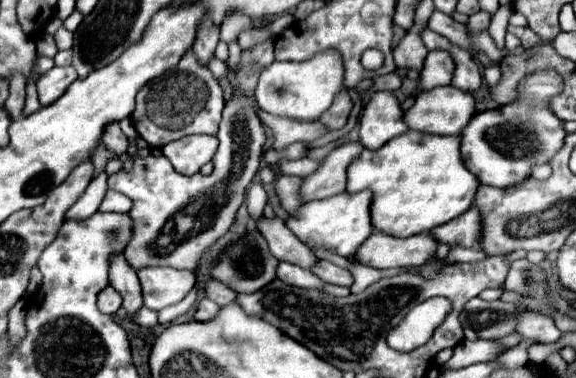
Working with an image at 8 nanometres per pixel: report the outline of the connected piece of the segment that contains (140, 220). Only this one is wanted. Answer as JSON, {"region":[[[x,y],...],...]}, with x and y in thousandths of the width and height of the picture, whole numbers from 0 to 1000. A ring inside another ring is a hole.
{"region":[[[405,241],[405,257],[391,272],[387,320],[380,331],[377,368],[387,373],[387,389],[377,394],[377,405],[370,415],[373,447],[363,468],[356,468],[349,458],[314,463],[300,447],[293,421],[269,415],[269,410],[238,415],[231,426],[234,437],[224,458],[207,452],[189,468],[189,500],[220,516],[231,532],[231,548],[224,558],[224,574],[231,585],[231,622],[224,632],[227,643],[220,643],[220,653],[217,653],[217,680],[231,712],[245,712],[245,706],[259,706],[259,701],[290,701],[290,706],[304,706],[304,712],[339,712],[352,664],[363,648],[370,648],[387,616],[394,616],[394,606],[401,601],[411,553],[425,532],[422,505],[429,505],[429,495],[436,489],[436,479],[450,447],[453,410],[460,399],[460,373],[464,373],[464,357],[460,357],[457,331],[446,310],[443,278],[408,241]]]}

